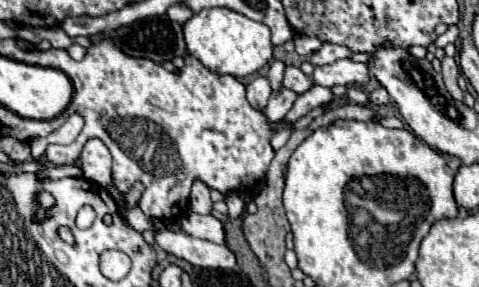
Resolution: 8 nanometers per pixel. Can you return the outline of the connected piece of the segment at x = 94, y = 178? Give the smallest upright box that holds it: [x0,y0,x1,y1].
[81,139,111,187]

